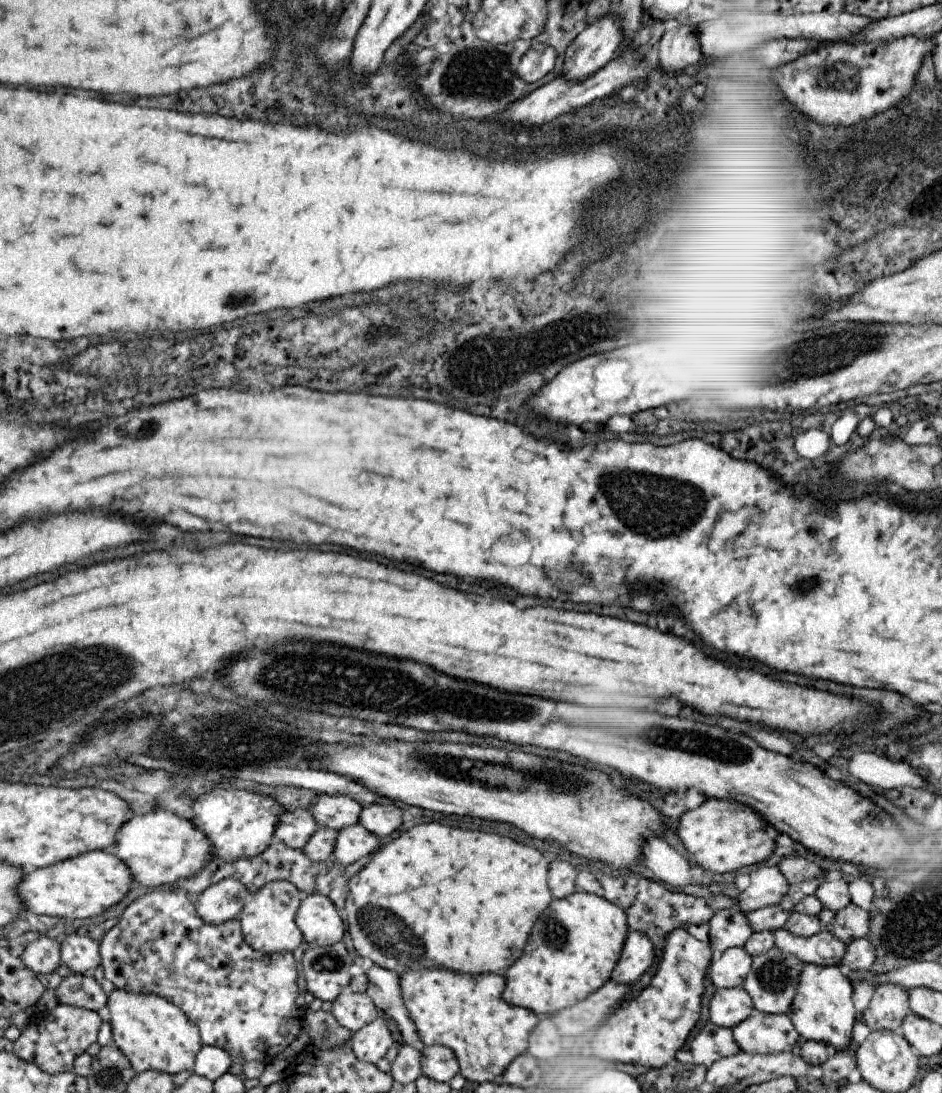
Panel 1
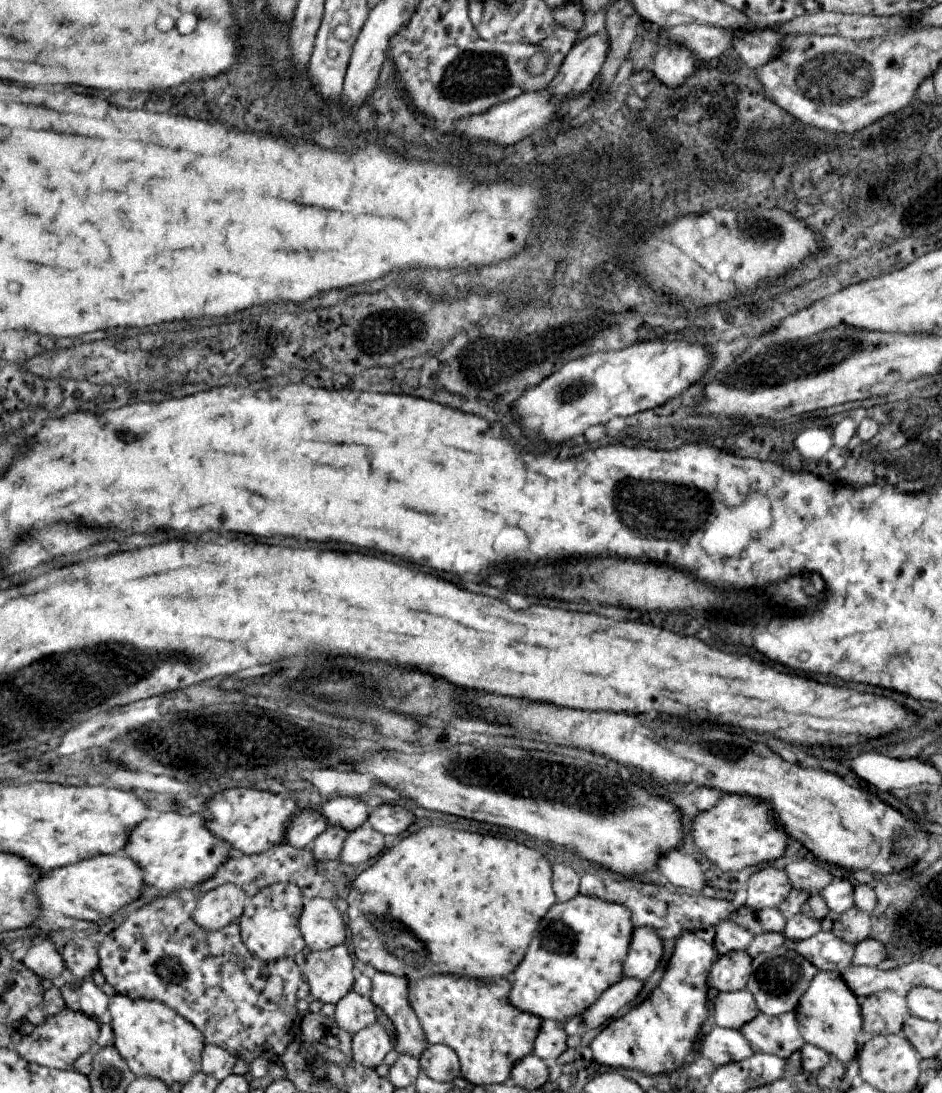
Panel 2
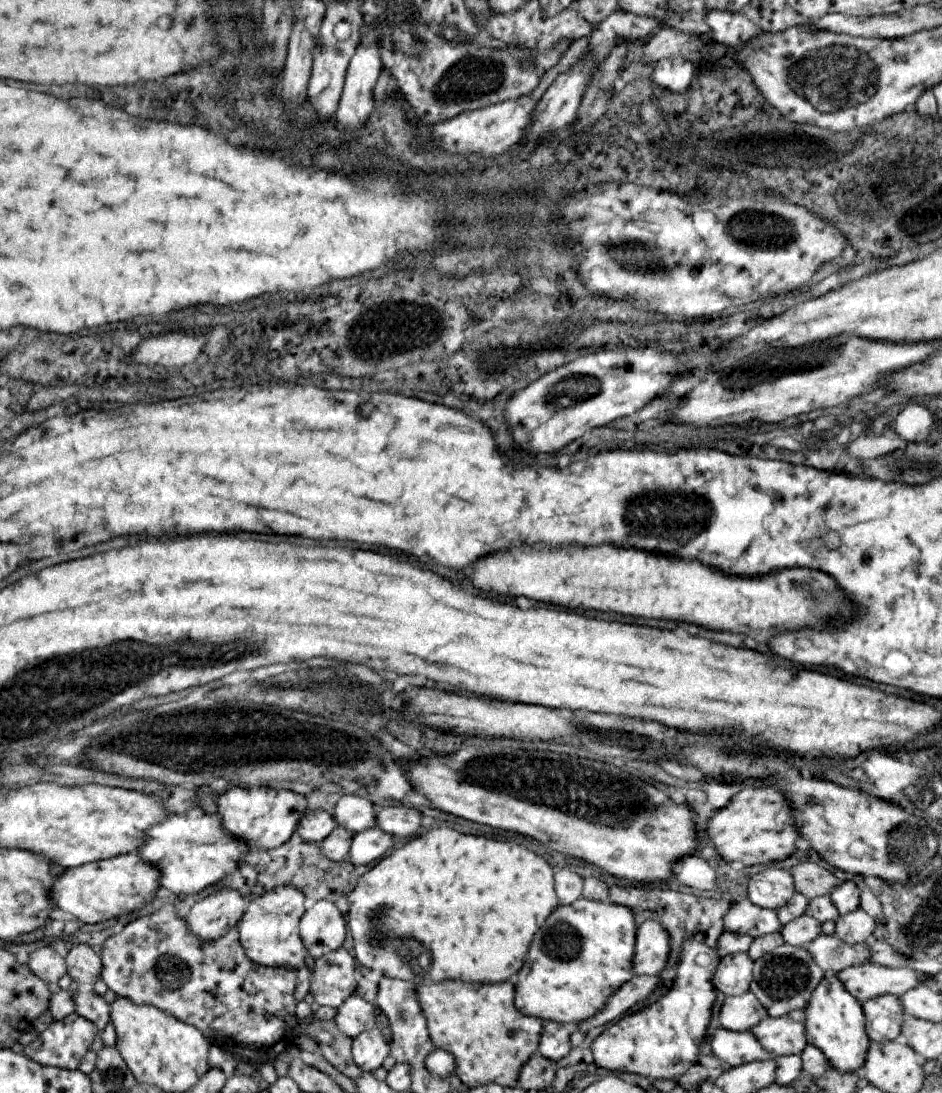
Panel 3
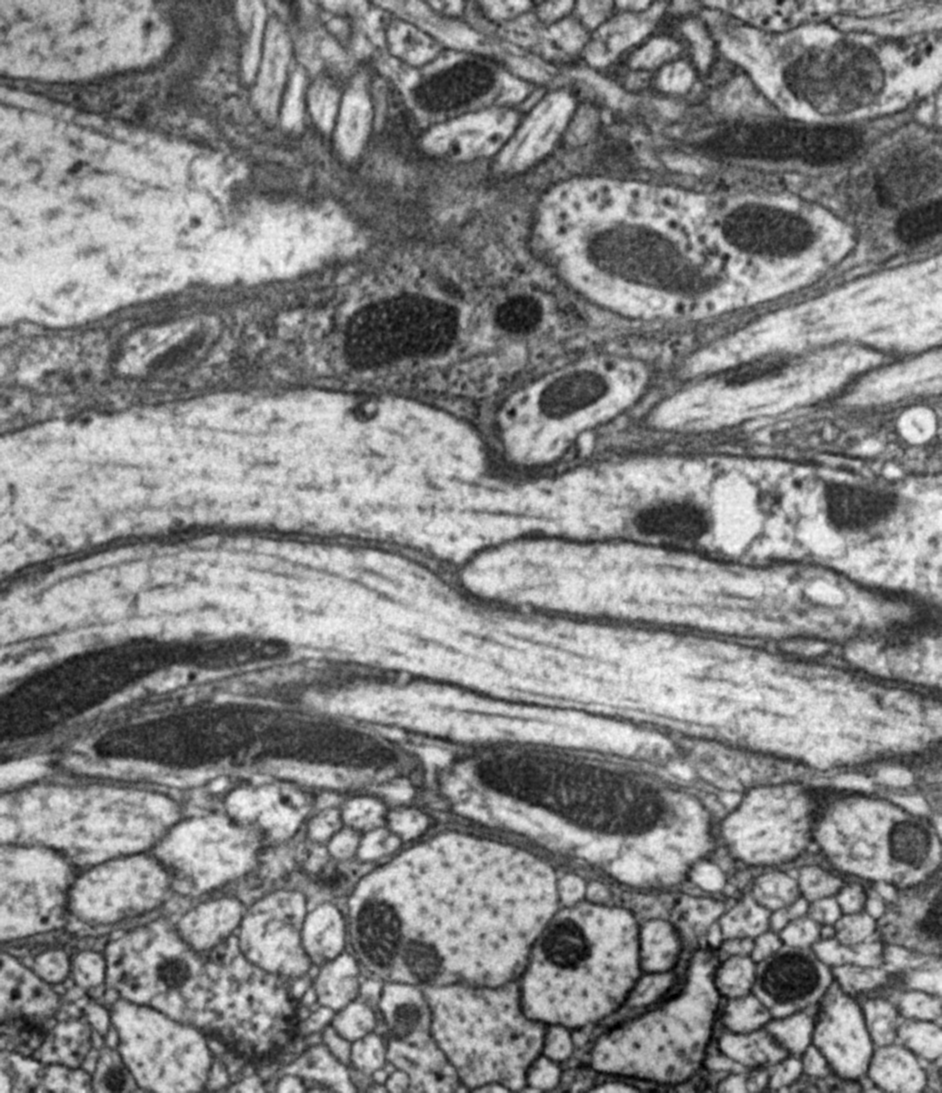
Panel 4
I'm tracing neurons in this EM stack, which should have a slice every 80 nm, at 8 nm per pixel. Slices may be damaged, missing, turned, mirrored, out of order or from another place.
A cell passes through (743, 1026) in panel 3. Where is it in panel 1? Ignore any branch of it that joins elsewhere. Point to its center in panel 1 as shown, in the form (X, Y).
(728, 1007)

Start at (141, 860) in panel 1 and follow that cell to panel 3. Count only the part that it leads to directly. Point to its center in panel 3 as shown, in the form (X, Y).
(193, 853)

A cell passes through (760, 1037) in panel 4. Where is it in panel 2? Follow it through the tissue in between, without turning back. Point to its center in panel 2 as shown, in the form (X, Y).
(722, 1047)

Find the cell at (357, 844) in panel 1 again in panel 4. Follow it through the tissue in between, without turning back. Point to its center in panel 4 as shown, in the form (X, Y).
(374, 845)

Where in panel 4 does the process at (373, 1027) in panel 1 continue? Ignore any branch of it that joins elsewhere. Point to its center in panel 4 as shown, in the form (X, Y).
(368, 1054)

